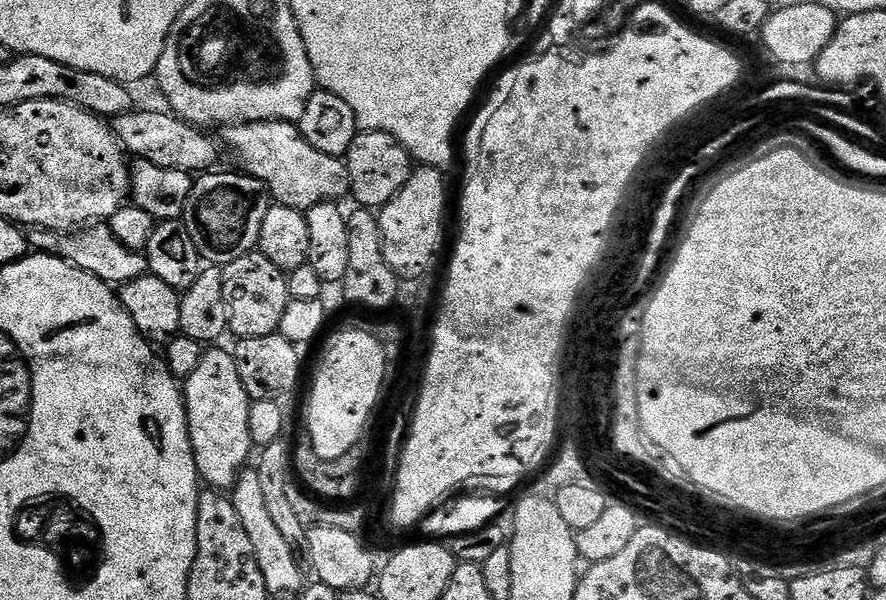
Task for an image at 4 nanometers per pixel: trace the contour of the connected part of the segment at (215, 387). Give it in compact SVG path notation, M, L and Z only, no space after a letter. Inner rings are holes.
M212 346L205 351L194 374L183 381L182 391L194 462L200 479L209 489L231 490L249 463L248 455L254 451L250 434L250 406L253 400L246 394L246 386L242 386L231 351L223 352L216 347L220 346Z

